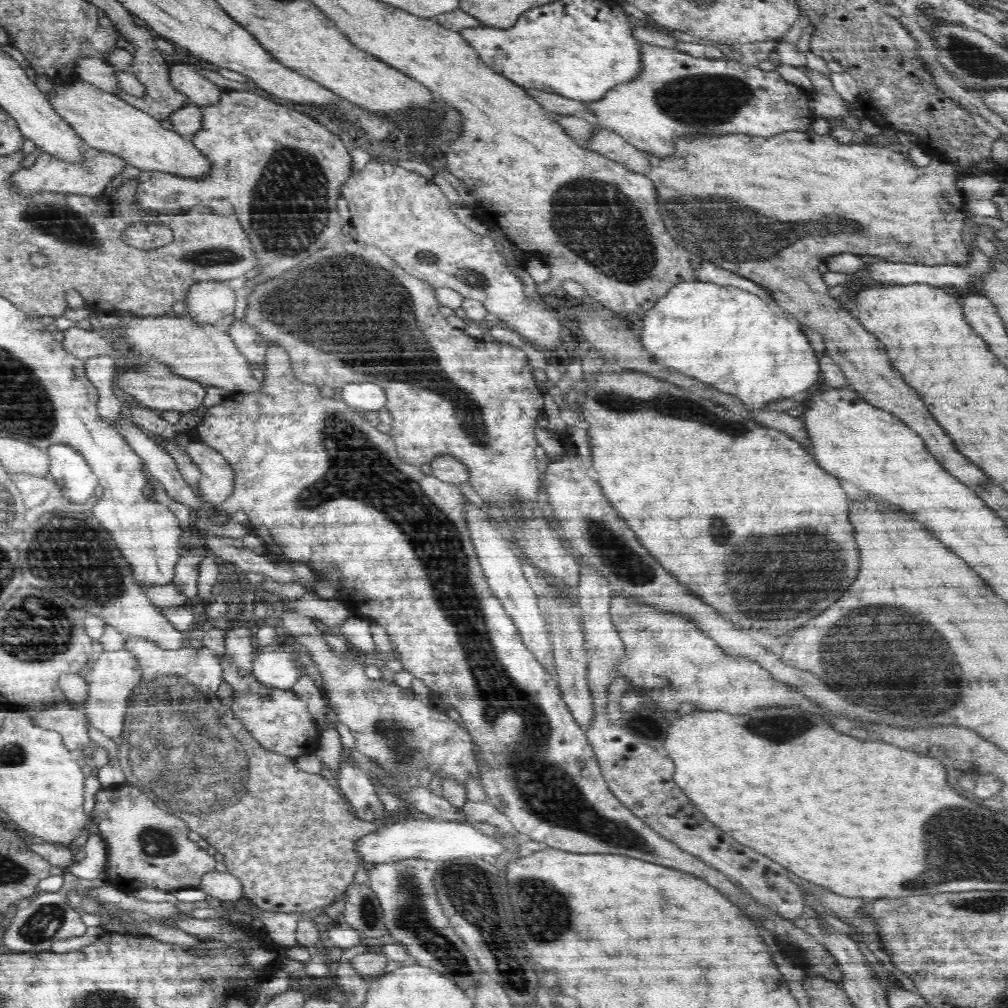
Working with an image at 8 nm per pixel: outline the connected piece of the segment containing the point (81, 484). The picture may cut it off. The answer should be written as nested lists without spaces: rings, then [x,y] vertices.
[[[53,444],[46,450],[50,457],[48,476],[60,485],[66,498],[81,507],[91,496],[95,496],[98,479],[80,452],[66,444]]]

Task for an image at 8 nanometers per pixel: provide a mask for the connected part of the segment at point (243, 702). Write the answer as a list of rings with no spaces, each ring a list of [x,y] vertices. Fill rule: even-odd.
[[[234,623],[225,630],[225,652],[222,678],[233,688],[233,699],[227,703],[243,727],[270,752],[295,760],[315,750],[321,729],[310,716],[307,704],[293,691],[266,686],[252,673],[254,662],[252,629],[245,623]]]

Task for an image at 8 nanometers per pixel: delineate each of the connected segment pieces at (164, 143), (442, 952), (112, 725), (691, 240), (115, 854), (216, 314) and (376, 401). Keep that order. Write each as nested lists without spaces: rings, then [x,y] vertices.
[[[76,80],[68,86],[60,86],[57,81],[50,102],[87,147],[122,156],[125,164],[142,172],[149,170],[185,179],[200,179],[212,170],[212,163],[200,154],[192,140],[186,141],[176,131],[163,128],[160,121],[136,108],[131,100],[104,92],[87,81]]]
[[[423,858],[376,864],[369,869],[367,883],[380,901],[387,932],[406,948],[408,954],[414,956],[418,964],[438,970],[456,982],[460,982],[458,978],[470,978],[480,984],[484,970],[476,958],[468,954],[466,944],[448,924],[448,918],[444,916],[437,897],[434,876],[438,865]]]
[[[126,648],[122,650],[104,651],[104,654],[94,662],[92,672],[86,676],[88,685],[88,700],[84,702],[86,717],[94,728],[101,730],[106,736],[116,738],[123,734],[123,722],[128,708],[128,701],[133,688],[143,675],[138,659]]]
[[[603,125],[594,129],[592,136],[582,145],[623,164],[632,172],[647,176],[656,187],[654,207],[660,211],[666,228],[680,246],[706,262],[764,287],[775,300],[774,304],[782,307],[785,314],[821,334],[826,344],[826,354],[840,367],[847,386],[868,404],[891,412],[920,435],[929,454],[938,459],[952,476],[972,489],[990,482],[990,478],[980,472],[976,464],[972,464],[956,450],[952,438],[946,436],[946,432],[930,416],[916,392],[912,392],[912,388],[908,388],[902,376],[894,370],[884,346],[859,324],[850,311],[842,310],[842,303],[832,302],[828,296],[827,284],[822,282],[822,276],[816,270],[826,258],[842,253],[872,254],[886,258],[888,262],[930,266],[966,264],[970,252],[966,229],[966,224],[969,223],[966,218],[967,198],[956,187],[959,176],[956,176],[952,164],[944,164],[944,161],[932,158],[929,165],[918,167],[908,158],[904,159],[903,154],[888,149],[886,143],[841,144],[830,134],[796,130],[780,132],[768,138],[732,133],[714,138],[704,136],[692,140],[686,138],[680,142],[674,140],[676,150],[670,158],[652,156],[628,144],[622,136]]]
[[[122,783],[114,788],[101,788],[95,795],[96,806],[91,817],[98,818],[99,836],[106,844],[107,864],[104,880],[107,884],[127,893],[133,893],[147,886],[160,890],[176,891],[184,888],[198,887],[204,874],[214,872],[216,860],[206,849],[198,847],[197,842],[188,838],[191,829],[184,820],[176,819],[171,812],[160,808],[150,797],[146,796],[132,783]]]
[[[200,281],[188,292],[190,316],[204,324],[214,325],[220,318],[232,317],[236,306],[236,291],[224,281]]]
[[[370,382],[346,384],[342,387],[340,398],[361,413],[377,412],[384,408],[387,401],[384,389]]]

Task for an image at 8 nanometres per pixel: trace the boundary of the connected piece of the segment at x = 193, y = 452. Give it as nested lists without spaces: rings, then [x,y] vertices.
[[[202,440],[190,441],[186,449],[201,470],[197,493],[203,502],[217,509],[232,494],[235,472],[218,451],[208,448]]]

